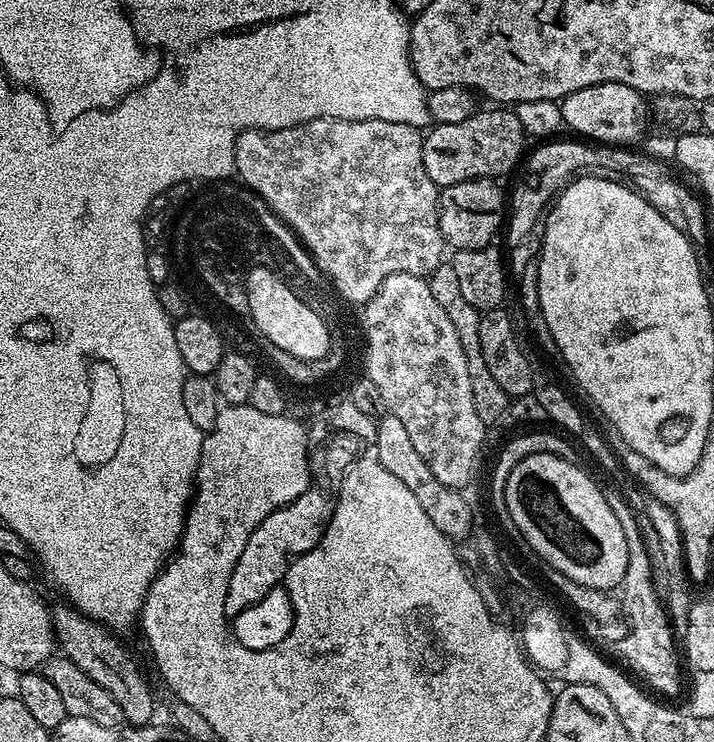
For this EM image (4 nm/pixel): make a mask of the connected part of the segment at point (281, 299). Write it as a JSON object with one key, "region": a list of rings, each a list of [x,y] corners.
{"region":[[[249,267],[246,272],[246,285],[249,298],[249,313],[256,316],[260,328],[280,344],[280,348],[288,348],[290,355],[320,356],[328,345],[324,340],[324,328],[320,328],[320,320],[307,303],[303,301],[299,291],[295,292],[282,277],[279,271],[264,267]]]}

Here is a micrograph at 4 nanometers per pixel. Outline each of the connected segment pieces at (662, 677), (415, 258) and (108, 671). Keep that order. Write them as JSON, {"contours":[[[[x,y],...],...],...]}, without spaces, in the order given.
{"contours":[[[[609,491],[607,497],[610,502],[610,510],[614,510],[618,522],[622,522],[622,534],[626,534],[626,546],[628,547],[624,583],[618,589],[620,607],[623,608],[624,619],[628,622],[628,635],[620,641],[618,651],[624,655],[625,662],[623,661],[623,663],[653,693],[659,694],[661,697],[676,696],[680,692],[682,656],[678,651],[678,640],[669,621],[669,614],[665,611],[664,603],[660,600],[652,582],[653,557],[648,557],[644,536],[640,533],[640,524],[636,521],[631,506],[616,492]]],[[[311,120],[273,132],[241,132],[236,139],[235,175],[298,235],[338,295],[351,306],[363,306],[392,274],[427,278],[445,259],[444,235],[438,226],[440,189],[422,166],[423,145],[421,129],[402,122]]],[[[60,602],[57,608],[51,609],[52,629],[56,631],[56,643],[59,651],[68,657],[82,674],[90,674],[102,690],[108,691],[110,698],[122,706],[122,714],[129,724],[151,724],[152,716],[152,688],[144,681],[142,673],[136,669],[136,660],[128,653],[128,648],[119,640],[119,635],[114,634],[113,629],[91,620],[89,616],[83,616],[77,612],[71,604]]]]}

